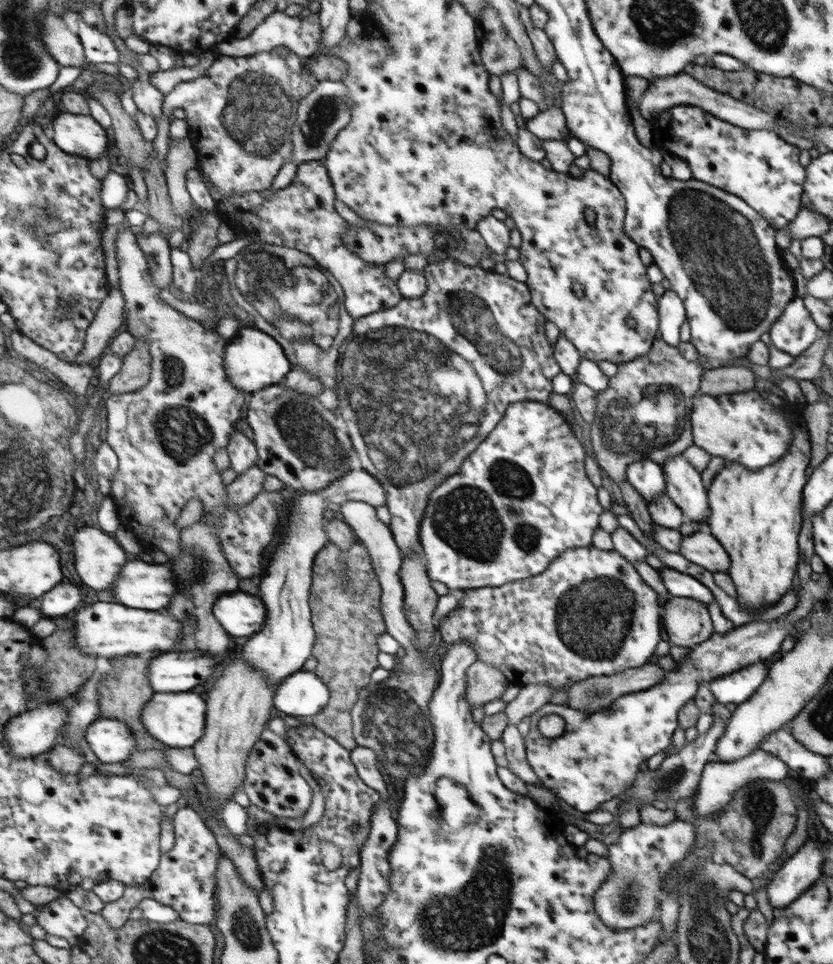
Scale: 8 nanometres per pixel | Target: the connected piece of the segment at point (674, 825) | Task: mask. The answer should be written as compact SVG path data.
M678 819L666 825L640 823L621 830L616 841L607 846L612 873L594 893L598 918L614 931L626 931L652 922L654 914L660 911L658 896L664 891L664 880L692 851L694 840L696 825Z

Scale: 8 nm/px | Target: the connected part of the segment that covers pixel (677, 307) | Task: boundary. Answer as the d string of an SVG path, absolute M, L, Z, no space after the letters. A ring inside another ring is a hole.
M672 289L665 290L661 296L661 334L659 337L669 345L678 345L680 329L687 320L682 299Z

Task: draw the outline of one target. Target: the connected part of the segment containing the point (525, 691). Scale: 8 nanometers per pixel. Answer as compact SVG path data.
M526 685L520 690L515 700L507 703L503 714L509 724L518 725L549 703L551 696L562 689L562 687L549 685Z

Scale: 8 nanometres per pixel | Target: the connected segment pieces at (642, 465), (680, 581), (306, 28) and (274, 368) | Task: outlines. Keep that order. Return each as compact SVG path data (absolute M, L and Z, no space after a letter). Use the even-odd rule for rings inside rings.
M649 458L630 463L626 470L626 480L636 487L646 502L652 501L662 492L667 493L664 468Z
M668 567L658 569L657 572L660 574L670 597L690 597L706 604L714 601L714 594L710 592L710 588L706 588L693 576Z
M273 12L251 35L243 39L233 37L232 39L221 42L216 46L216 50L221 53L222 56L242 57L260 54L260 52L274 51L281 46L290 46L291 52L304 60L310 58L318 49L320 49L322 35L324 35L324 24L322 24L321 13L313 14L308 18L299 16L283 17L280 19L277 18L276 12Z
M244 327L241 332L230 340L226 351L226 370L234 384L252 394L261 392L268 386L280 385L293 372L294 363L286 355L285 346L282 346L276 338L262 332L258 328Z

